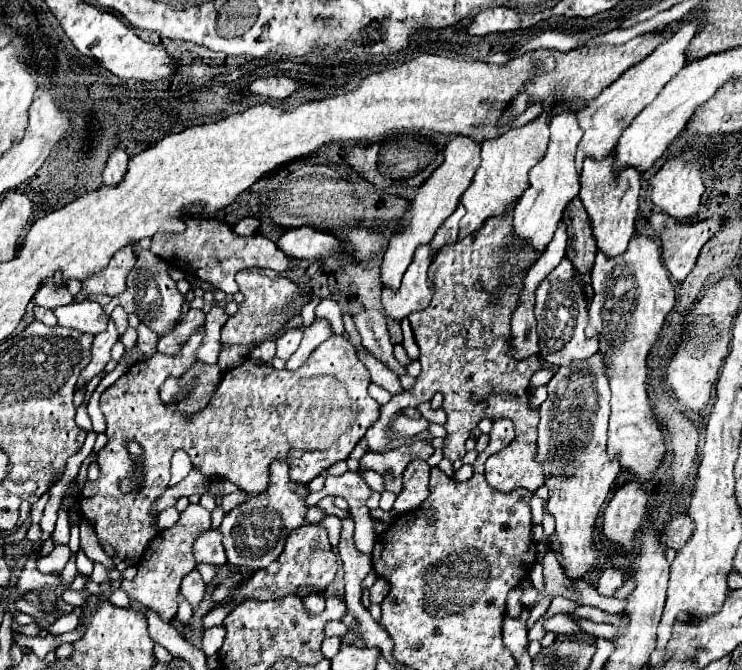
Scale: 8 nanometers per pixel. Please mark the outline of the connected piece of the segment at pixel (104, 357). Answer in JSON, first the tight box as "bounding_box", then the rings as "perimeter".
{"bounding_box":[76,321,118,391],"perimeter":[[[110,321],[110,323],[108,323],[108,329],[106,329],[102,335],[96,335],[96,337],[94,337],[94,343],[92,343],[92,359],[90,359],[90,363],[84,367],[84,371],[80,373],[80,379],[78,379],[78,383],[76,383],[76,391],[82,389],[82,387],[86,387],[86,383],[88,383],[94,375],[98,375],[98,373],[104,371],[106,363],[110,361],[110,349],[112,349],[112,345],[114,345],[116,341],[118,341],[118,331],[116,331],[116,327],[114,327],[114,321]]]}

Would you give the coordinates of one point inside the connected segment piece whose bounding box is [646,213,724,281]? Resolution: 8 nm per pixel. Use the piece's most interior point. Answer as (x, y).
(681, 242)

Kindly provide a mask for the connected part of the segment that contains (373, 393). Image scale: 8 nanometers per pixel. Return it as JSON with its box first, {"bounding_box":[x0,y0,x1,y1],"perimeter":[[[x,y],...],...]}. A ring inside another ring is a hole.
{"bounding_box":[368,382,392,403],"perimeter":[[[374,382],[370,383],[368,387],[368,393],[378,403],[387,403],[392,397],[392,395],[388,391],[386,391],[379,385],[376,385],[376,383]]]}

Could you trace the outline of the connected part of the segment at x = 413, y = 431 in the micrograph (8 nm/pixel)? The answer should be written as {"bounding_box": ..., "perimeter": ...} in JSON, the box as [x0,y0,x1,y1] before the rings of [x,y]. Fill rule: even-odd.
{"bounding_box":[390,415,430,439],"perimeter":[[[398,415],[392,425],[390,425],[390,431],[394,437],[400,437],[400,439],[410,439],[410,437],[416,437],[424,431],[428,431],[430,427],[430,421],[420,417],[420,419],[410,419],[406,415]]]}

